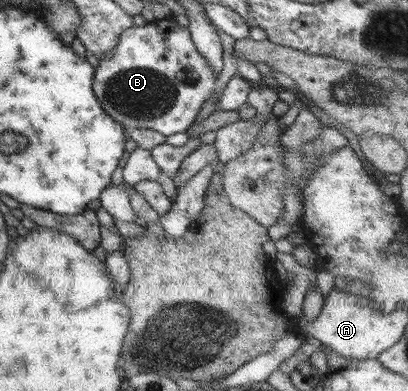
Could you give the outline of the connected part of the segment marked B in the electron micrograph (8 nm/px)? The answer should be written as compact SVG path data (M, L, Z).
M162 19L132 27L120 35L118 45L106 53L95 68L92 90L102 109L125 128L153 129L162 135L172 135L186 130L195 123L206 99L216 89L217 77L214 68L196 49L188 29L178 25L175 19Z

